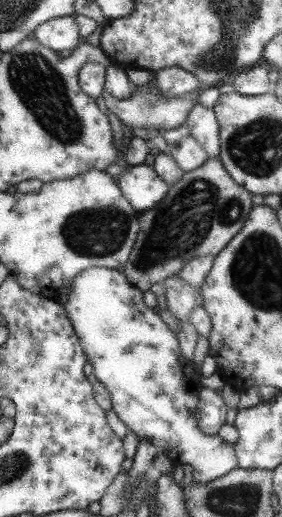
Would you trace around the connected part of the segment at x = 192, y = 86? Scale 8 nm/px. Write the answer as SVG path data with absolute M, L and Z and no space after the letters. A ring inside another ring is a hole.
M178 66L157 71L154 80L163 97L179 97L201 90L198 77Z

